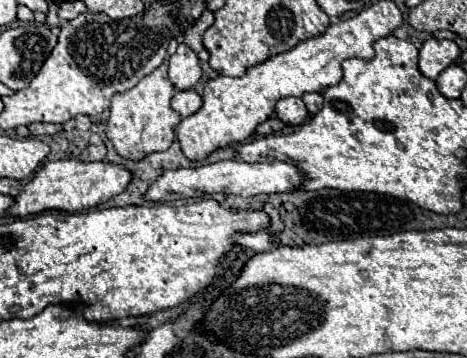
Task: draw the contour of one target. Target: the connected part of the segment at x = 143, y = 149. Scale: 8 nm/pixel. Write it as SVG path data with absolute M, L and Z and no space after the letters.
M172 39L167 49L166 61L161 67L157 67L153 73L143 77L133 89L119 93L111 99L111 109L109 109L111 115L105 125L105 135L123 159L139 161L149 153L167 151L175 139L173 127L181 121L181 117L169 105L171 97L175 95L175 89L168 77L168 60L175 53L177 47L178 42L176 39Z

